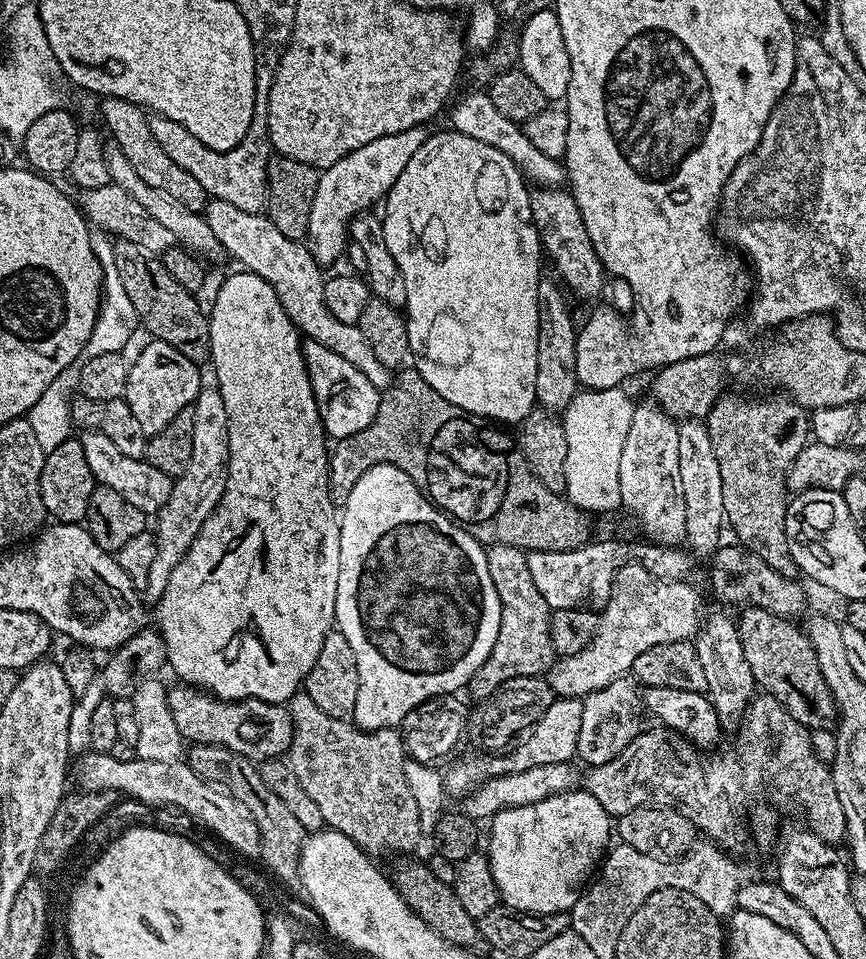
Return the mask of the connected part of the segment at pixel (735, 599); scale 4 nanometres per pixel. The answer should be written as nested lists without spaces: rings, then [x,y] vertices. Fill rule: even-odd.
[[[721,545],[710,558],[712,564],[712,590],[722,600],[739,606],[770,610],[776,616],[796,618],[806,606],[803,590],[791,577],[778,574],[762,558],[741,545]]]

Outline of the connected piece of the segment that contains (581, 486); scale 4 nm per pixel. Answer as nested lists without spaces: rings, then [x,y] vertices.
[[[623,387],[577,391],[570,406],[562,413],[567,443],[563,495],[575,508],[589,514],[612,512],[622,504],[618,490],[618,462],[622,459],[622,446],[630,430],[634,407],[634,400],[624,391]]]

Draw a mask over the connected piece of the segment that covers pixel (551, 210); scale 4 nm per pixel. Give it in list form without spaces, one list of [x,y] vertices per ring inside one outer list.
[[[538,186],[529,193],[529,196],[531,218],[539,232],[541,247],[545,255],[550,256],[562,276],[561,281],[584,298],[596,297],[604,288],[606,273],[593,243],[590,242],[590,236],[586,231],[586,224],[582,221],[582,214],[578,210],[576,200],[569,191],[559,187]]]

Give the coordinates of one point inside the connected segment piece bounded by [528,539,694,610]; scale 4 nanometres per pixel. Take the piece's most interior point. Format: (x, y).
(586, 577)

